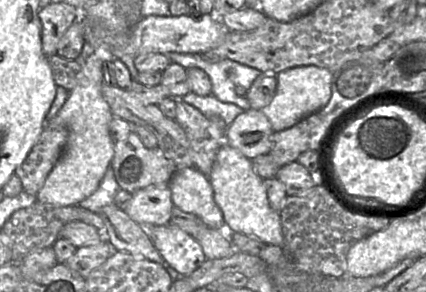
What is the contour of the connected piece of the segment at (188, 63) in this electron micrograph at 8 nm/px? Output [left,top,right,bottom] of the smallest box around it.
[167,53,263,111]

